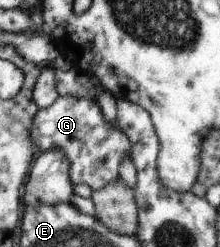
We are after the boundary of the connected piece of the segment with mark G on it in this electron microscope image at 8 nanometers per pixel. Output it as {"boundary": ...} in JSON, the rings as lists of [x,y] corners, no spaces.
{"boundary":[[[58,96],[58,99],[50,107],[42,108],[36,113],[34,118],[34,147],[38,147],[39,153],[50,147],[58,147],[68,161],[68,177],[72,186],[78,185],[78,183],[88,185],[93,192],[120,178],[122,159],[129,155],[130,142],[129,139],[126,139],[125,132],[110,125],[109,120],[105,119],[104,113],[101,111],[101,106],[94,100]]]}

